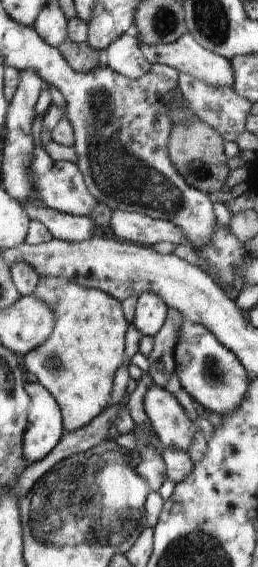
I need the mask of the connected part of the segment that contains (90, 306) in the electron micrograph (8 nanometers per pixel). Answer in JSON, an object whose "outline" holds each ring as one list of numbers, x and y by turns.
{"outline":[[60,276,40,277,32,295,50,304,50,308,58,308,58,328,54,328,50,340,26,352,23,364,36,376,37,383,54,392,53,398,62,404,66,431,78,431,108,407,116,368,120,368,124,360,124,334,128,332,128,322,116,298]]}

